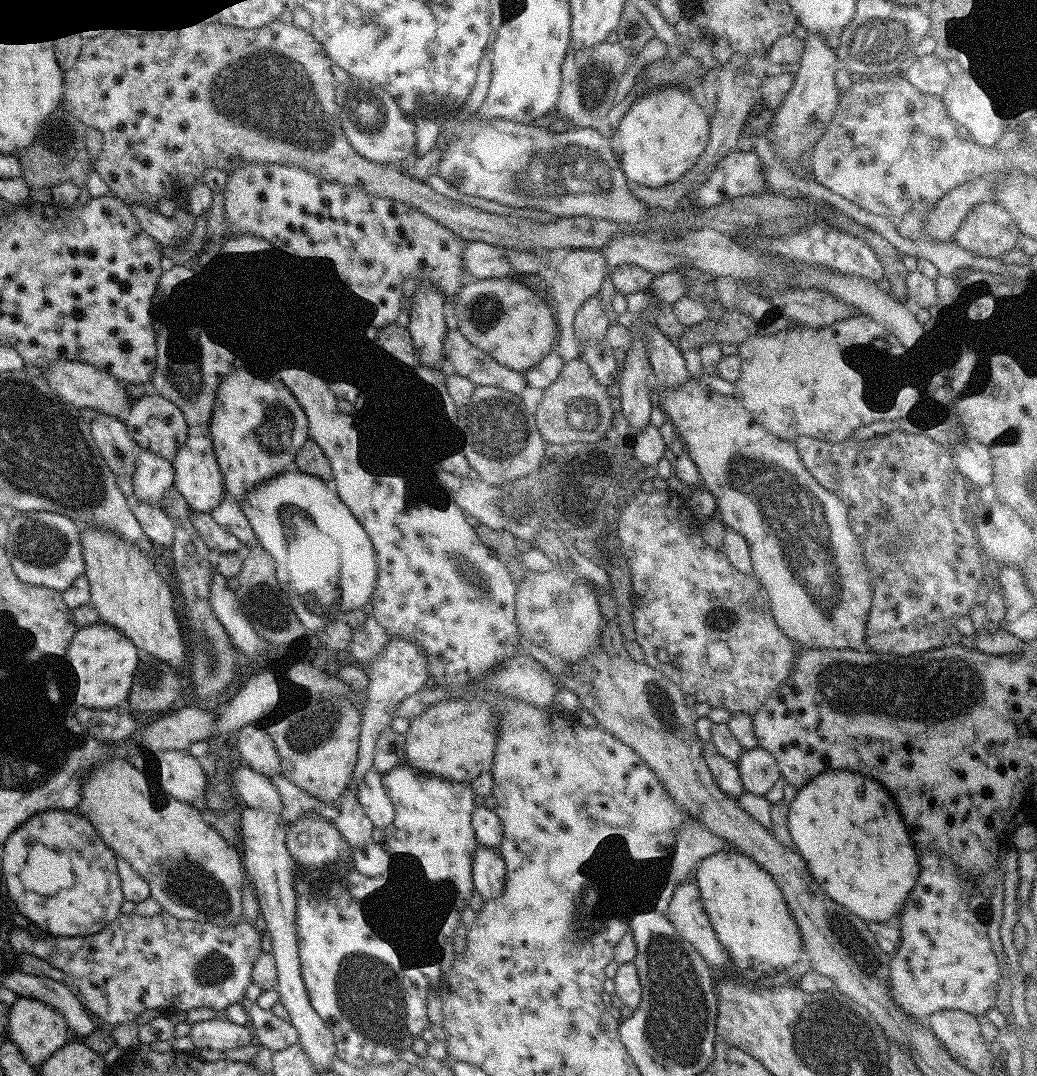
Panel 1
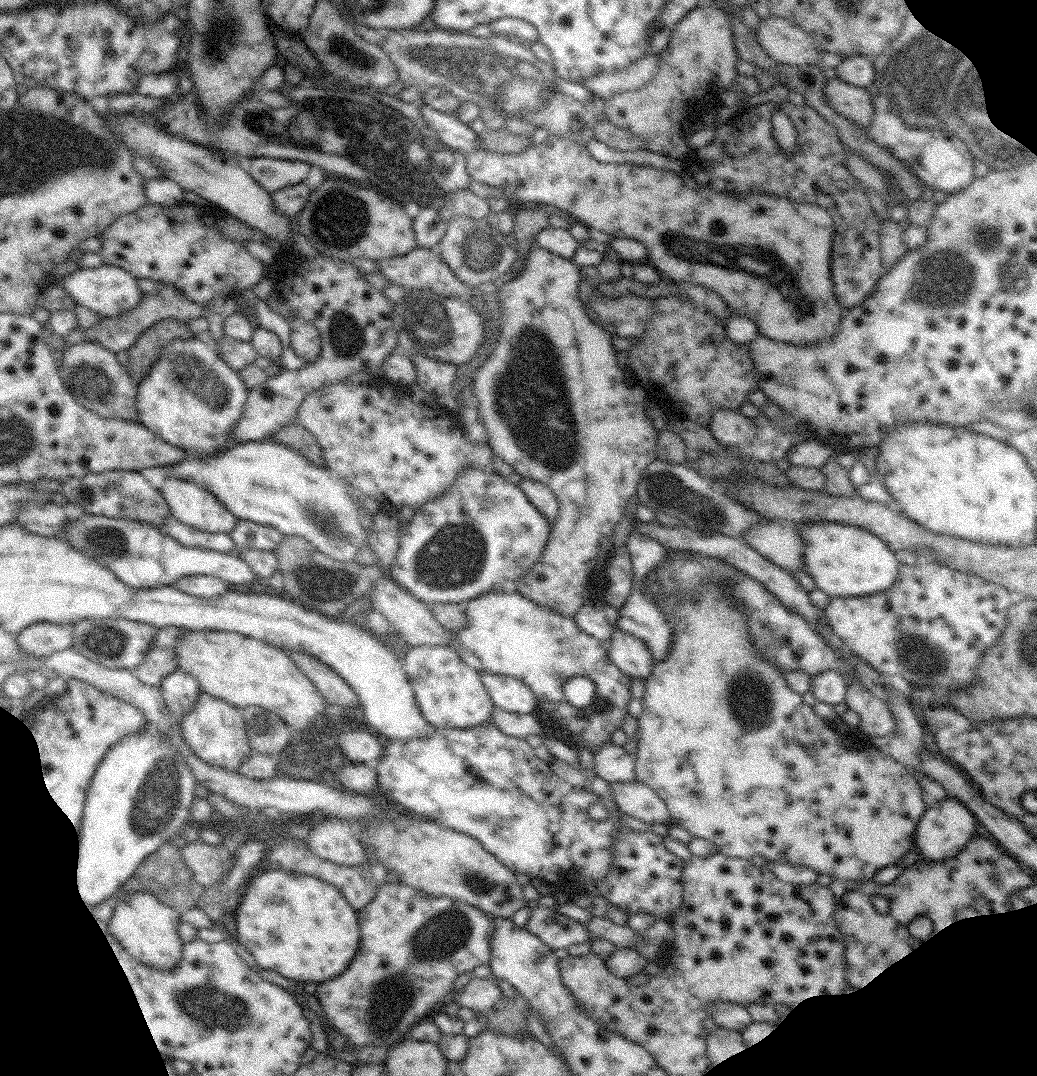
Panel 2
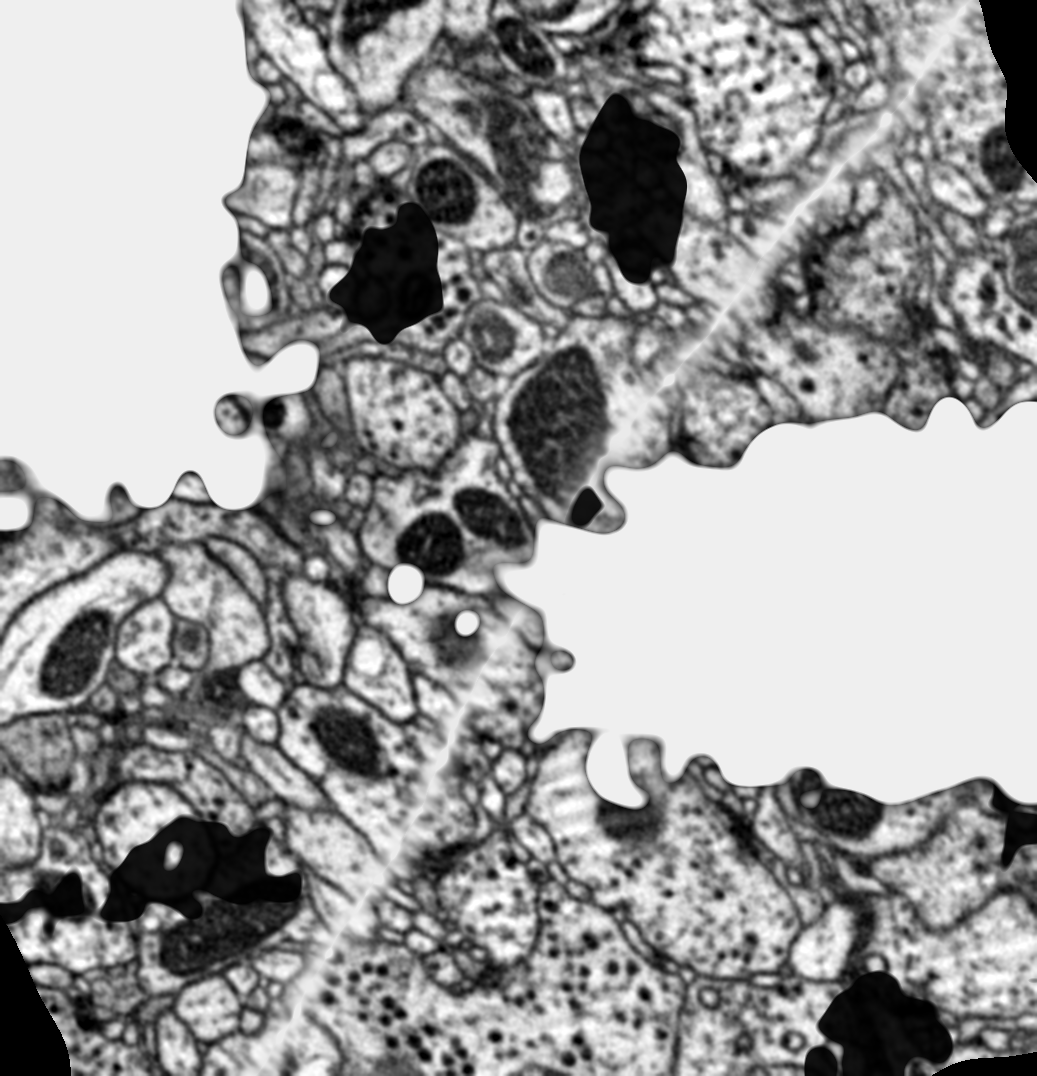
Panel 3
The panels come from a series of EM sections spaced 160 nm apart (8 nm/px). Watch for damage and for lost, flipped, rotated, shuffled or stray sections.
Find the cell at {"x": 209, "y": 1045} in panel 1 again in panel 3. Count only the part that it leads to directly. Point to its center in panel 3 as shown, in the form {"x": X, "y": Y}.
{"x": 276, "y": 965}

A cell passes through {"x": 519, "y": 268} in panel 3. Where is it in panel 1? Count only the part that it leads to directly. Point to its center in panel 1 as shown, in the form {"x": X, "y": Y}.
{"x": 483, "y": 370}

